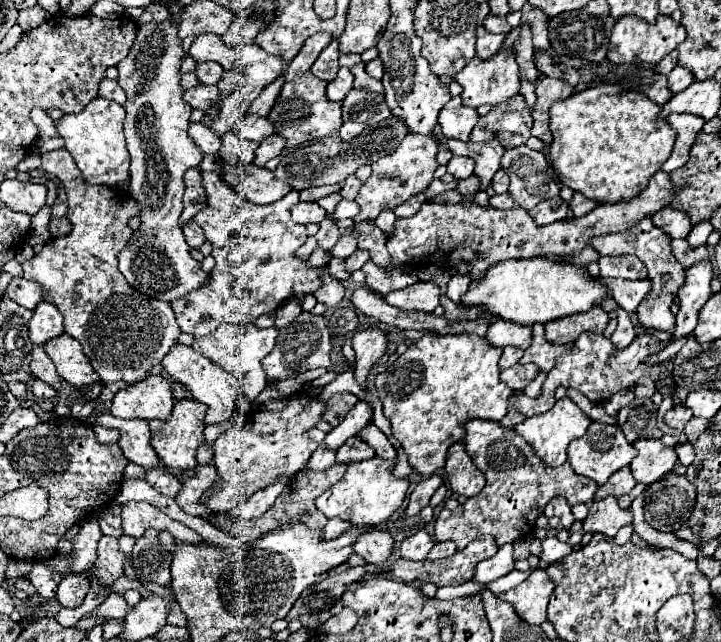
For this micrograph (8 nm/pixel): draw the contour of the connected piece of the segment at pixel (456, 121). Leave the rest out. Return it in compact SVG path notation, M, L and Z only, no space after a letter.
M460 96L450 98L446 106L440 110L438 124L444 132L444 136L458 138L458 140L468 140L470 130L478 122L478 112L474 108L468 108L462 104Z

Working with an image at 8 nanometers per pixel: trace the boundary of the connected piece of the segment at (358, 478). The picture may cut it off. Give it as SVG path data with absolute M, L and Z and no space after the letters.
M378 456L346 464L346 474L330 490L316 498L316 508L326 518L342 518L356 526L384 524L394 514L394 510L402 506L408 490L408 480L400 480L392 472L388 472L390 466L392 464L388 460L382 460Z

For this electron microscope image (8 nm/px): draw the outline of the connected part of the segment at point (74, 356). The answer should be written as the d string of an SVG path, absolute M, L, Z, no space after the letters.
M60 334L58 338L52 338L44 344L46 354L56 364L58 374L72 386L90 386L98 382L98 374L90 366L88 358L82 352L82 346L78 340L70 338L70 334Z

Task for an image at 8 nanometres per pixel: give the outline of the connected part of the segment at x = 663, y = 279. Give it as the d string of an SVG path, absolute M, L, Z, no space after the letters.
M642 218L642 222L634 224L630 230L626 232L618 232L618 234L606 234L606 236L594 236L590 238L590 246L598 252L598 254L610 254L610 256L618 256L618 254L634 254L638 256L646 268L648 268L648 278L654 282L650 294L646 296L646 300L642 300L642 304L638 306L638 320L644 328L658 328L658 330L666 330L668 334L672 334L674 330L674 314L670 312L672 306L672 298L678 292L678 288L684 284L684 268L676 262L676 258L670 252L670 238L652 224L650 218Z

